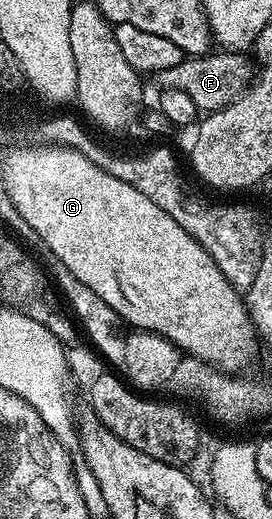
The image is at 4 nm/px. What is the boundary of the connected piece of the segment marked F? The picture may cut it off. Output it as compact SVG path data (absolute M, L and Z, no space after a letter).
M213 50L203 56L189 56L182 58L175 66L156 73L155 80L158 89L174 88L187 94L187 98L195 102L198 113L222 112L234 104L255 79L254 61L250 57L249 61L245 55L241 50Z

